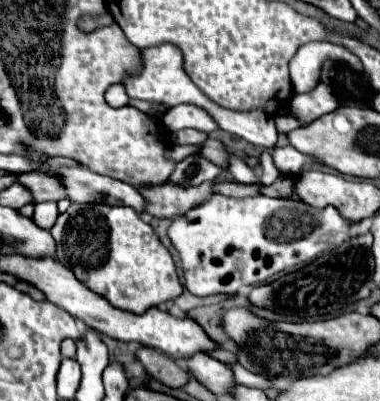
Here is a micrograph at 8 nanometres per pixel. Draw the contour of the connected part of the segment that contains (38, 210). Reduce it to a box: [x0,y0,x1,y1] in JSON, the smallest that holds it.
[33,203,59,229]

